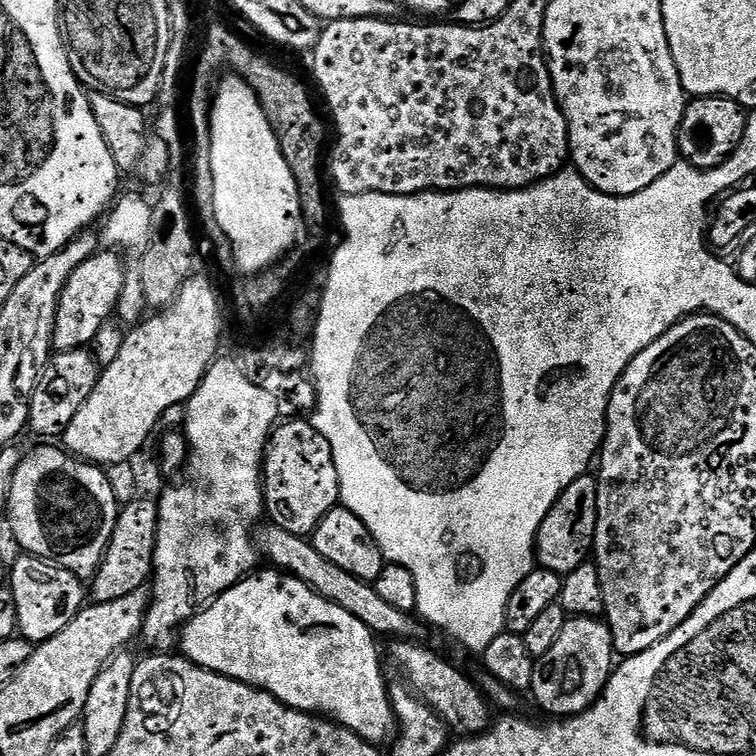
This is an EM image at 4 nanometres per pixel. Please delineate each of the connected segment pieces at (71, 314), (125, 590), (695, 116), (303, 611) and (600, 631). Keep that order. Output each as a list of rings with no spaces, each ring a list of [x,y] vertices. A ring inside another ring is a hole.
[[[112,250],[97,251],[96,255],[82,262],[74,274],[70,274],[58,298],[58,310],[54,318],[52,346],[56,352],[88,348],[102,324],[113,319],[126,279],[124,264],[116,256],[119,255]]]
[[[137,498],[117,511],[114,534],[110,538],[108,549],[104,551],[104,559],[100,561],[96,575],[90,580],[90,596],[95,603],[114,602],[114,598],[122,598],[149,583],[158,528],[157,507],[155,499]]]
[[[702,96],[685,103],[682,122],[676,135],[676,150],[683,163],[694,168],[716,168],[735,154],[748,125],[745,108],[724,96]]]
[[[279,570],[267,571],[245,576],[187,621],[179,633],[179,651],[206,670],[269,692],[287,708],[323,714],[343,728],[357,732],[366,742],[383,745],[383,740],[393,735],[394,717],[388,699],[389,685],[384,684],[380,673],[377,637],[354,614],[346,614],[342,606],[334,606],[334,602],[322,598],[298,578]]]
[[[590,616],[569,618],[558,634],[558,642],[536,660],[530,696],[533,696],[552,718],[567,718],[584,712],[596,703],[614,671],[612,632],[603,619]]]

